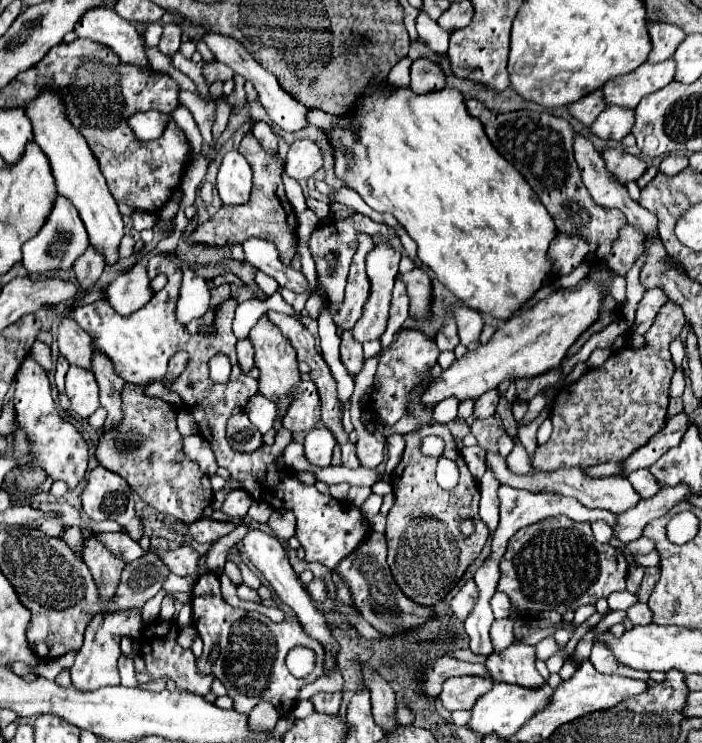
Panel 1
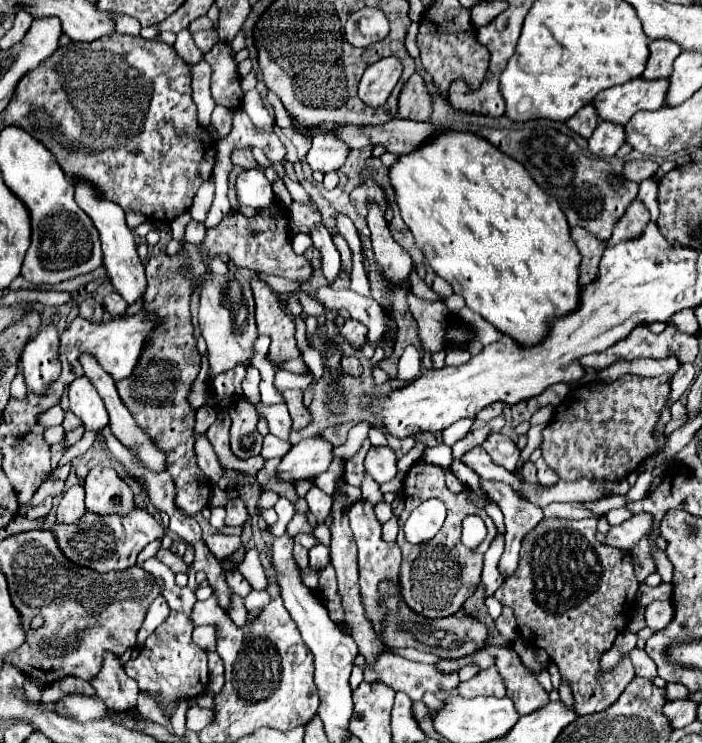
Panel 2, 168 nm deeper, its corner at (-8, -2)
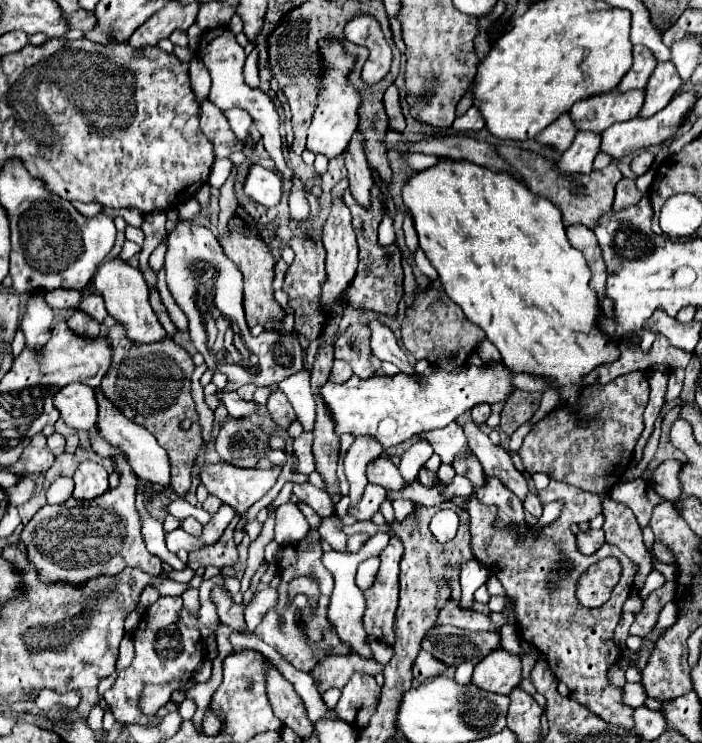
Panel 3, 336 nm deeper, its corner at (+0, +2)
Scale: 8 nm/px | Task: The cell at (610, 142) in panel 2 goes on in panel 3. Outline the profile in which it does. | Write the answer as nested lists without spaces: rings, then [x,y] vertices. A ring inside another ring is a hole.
[[[576,133],[572,145],[556,161],[556,169],[560,175],[588,175],[592,171],[592,161],[598,155],[598,151],[600,137],[596,137],[596,133]]]

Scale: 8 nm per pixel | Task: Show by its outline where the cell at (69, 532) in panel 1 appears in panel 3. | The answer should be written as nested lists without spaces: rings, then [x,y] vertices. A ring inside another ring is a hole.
[[[58,477],[46,491],[48,505],[64,503],[68,497],[72,497],[72,489],[74,489],[74,481],[70,477]]]

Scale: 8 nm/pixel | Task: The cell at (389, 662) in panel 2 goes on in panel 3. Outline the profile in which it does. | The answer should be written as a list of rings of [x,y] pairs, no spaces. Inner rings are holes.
[[[352,653],[350,657],[324,657],[324,661],[310,671],[310,675],[316,681],[316,689],[326,693],[330,687],[342,689],[354,671],[376,675],[382,671],[382,665],[376,661],[360,661],[360,657]]]

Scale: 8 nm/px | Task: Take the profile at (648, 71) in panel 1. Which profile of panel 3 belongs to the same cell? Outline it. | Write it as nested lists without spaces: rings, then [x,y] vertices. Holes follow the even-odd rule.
[[[634,89],[628,93],[602,93],[600,97],[592,97],[588,101],[580,101],[572,105],[568,111],[578,131],[602,133],[610,125],[618,121],[628,121],[638,115],[640,105],[644,103],[644,91]]]

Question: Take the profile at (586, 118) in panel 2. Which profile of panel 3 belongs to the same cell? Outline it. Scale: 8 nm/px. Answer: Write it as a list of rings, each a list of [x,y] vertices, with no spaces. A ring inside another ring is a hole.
[[[564,113],[564,117],[556,119],[542,133],[538,133],[536,141],[540,145],[552,147],[558,153],[564,153],[568,149],[568,145],[574,141],[574,135],[576,135],[576,127],[572,125],[572,119],[568,117],[568,113]]]

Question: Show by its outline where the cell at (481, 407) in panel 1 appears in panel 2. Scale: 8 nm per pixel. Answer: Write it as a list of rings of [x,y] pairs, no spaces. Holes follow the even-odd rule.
[[[492,403],[492,405],[488,405],[488,407],[484,407],[478,415],[476,415],[476,419],[480,419],[480,421],[490,421],[490,419],[494,419],[494,417],[498,417],[498,415],[502,415],[502,409],[504,409],[504,403]]]

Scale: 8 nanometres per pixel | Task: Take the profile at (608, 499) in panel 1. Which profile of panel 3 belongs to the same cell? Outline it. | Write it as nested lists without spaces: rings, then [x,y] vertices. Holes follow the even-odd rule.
[[[458,423],[446,425],[444,429],[434,429],[430,433],[420,433],[418,437],[432,445],[434,453],[442,459],[442,463],[450,463],[452,457],[456,457],[456,453],[460,451],[470,451],[464,431]]]

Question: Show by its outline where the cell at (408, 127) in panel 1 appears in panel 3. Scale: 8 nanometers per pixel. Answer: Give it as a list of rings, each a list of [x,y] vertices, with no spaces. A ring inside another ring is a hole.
[[[442,161],[432,169],[420,171],[416,173],[408,185],[404,187],[404,203],[410,209],[410,215],[414,219],[416,231],[418,231],[418,239],[420,239],[420,247],[424,251],[424,255],[428,257],[428,261],[432,263],[432,267],[438,271],[438,279],[446,291],[446,295],[460,305],[460,309],[464,311],[464,315],[468,317],[468,321],[472,321],[474,325],[478,325],[490,343],[496,345],[496,349],[502,353],[502,363],[508,365],[508,369],[512,373],[530,373],[534,377],[542,377],[548,379],[550,389],[556,389],[560,393],[560,405],[572,409],[572,413],[576,415],[576,421],[588,421],[586,415],[580,413],[580,395],[582,395],[582,379],[594,371],[600,365],[608,365],[614,363],[620,357],[620,341],[616,337],[608,337],[604,331],[600,331],[598,319],[600,319],[600,301],[594,289],[590,289],[588,281],[592,277],[582,253],[578,249],[574,249],[570,245],[570,241],[566,239],[566,231],[562,225],[562,217],[560,211],[544,197],[536,197],[524,183],[512,179],[512,177],[500,177],[500,173],[494,173],[490,169],[484,169],[480,165],[474,165],[470,161]]]

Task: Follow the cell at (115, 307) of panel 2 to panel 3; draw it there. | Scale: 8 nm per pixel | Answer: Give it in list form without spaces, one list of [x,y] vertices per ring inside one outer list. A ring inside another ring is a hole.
[[[88,295],[82,299],[82,303],[78,305],[78,309],[82,309],[86,315],[90,315],[92,319],[96,319],[98,323],[104,321],[104,317],[108,315],[108,311],[104,309],[104,299],[100,295]]]

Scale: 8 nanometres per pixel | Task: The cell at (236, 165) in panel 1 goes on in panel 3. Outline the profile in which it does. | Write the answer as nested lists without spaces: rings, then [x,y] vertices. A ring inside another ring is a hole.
[[[254,165],[246,177],[246,193],[264,207],[276,207],[282,199],[280,177],[262,165]]]

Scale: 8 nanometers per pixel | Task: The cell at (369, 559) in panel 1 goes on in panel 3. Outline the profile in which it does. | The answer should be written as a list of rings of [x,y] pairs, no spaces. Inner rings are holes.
[[[452,625],[430,629],[422,641],[424,651],[432,653],[438,661],[452,667],[464,661],[478,665],[490,651],[498,647],[500,647],[500,635],[494,631],[474,633]]]

